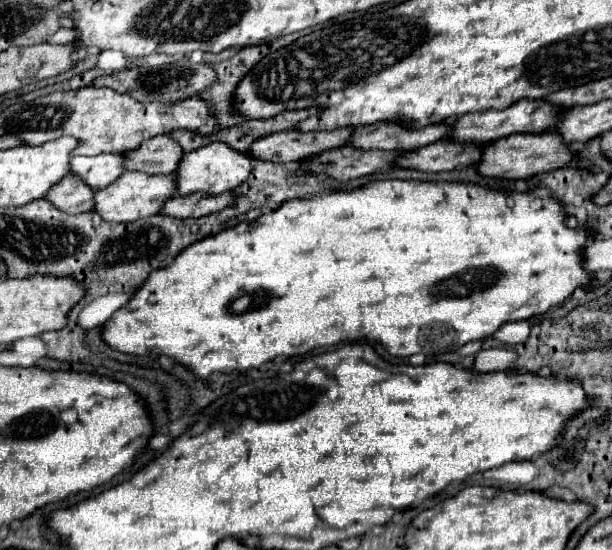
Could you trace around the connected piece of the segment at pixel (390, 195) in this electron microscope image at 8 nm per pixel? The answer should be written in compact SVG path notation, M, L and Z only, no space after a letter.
M382 180L370 182L362 188L326 192L320 196L308 196L298 200L286 200L278 210L264 214L252 222L244 220L232 230L222 230L216 236L202 238L184 248L180 256L166 268L154 270L152 276L140 286L130 304L114 312L104 324L104 340L126 354L146 354L150 348L154 354L166 354L176 362L188 366L196 376L206 378L212 372L232 372L258 368L276 356L300 356L316 348L328 348L338 342L350 342L368 338L382 342L392 356L408 358L412 354L426 354L434 358L438 354L456 352L460 346L472 340L492 336L504 322L528 320L560 306L572 296L576 288L586 288L592 282L592 272L584 268L586 242L594 238L594 230L586 224L570 228L566 224L568 212L556 198L534 198L530 192L506 192L492 190L474 182L418 182L418 180Z

